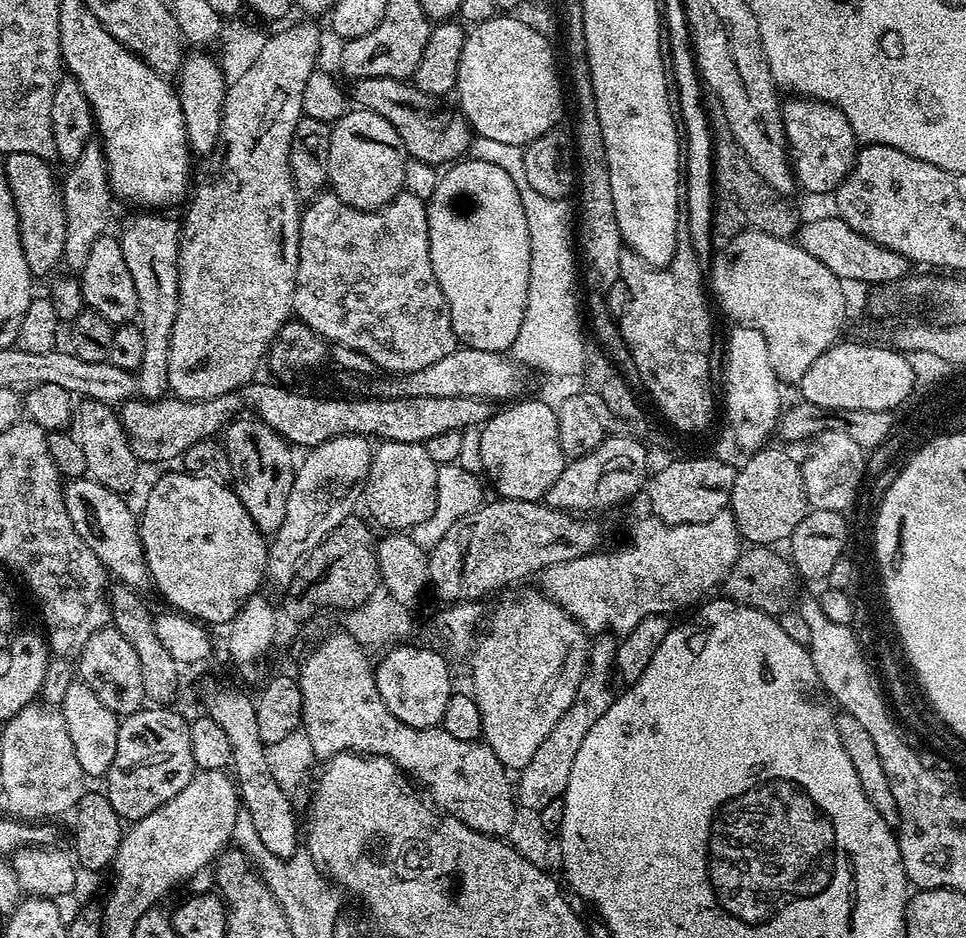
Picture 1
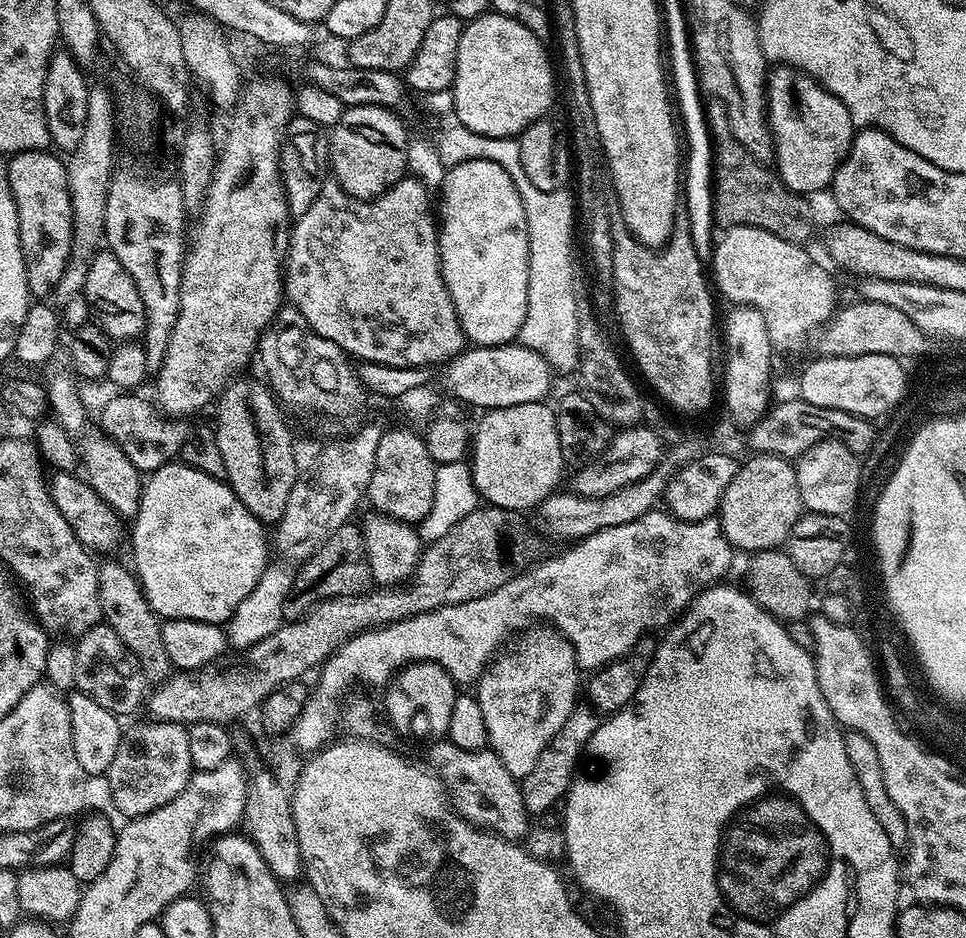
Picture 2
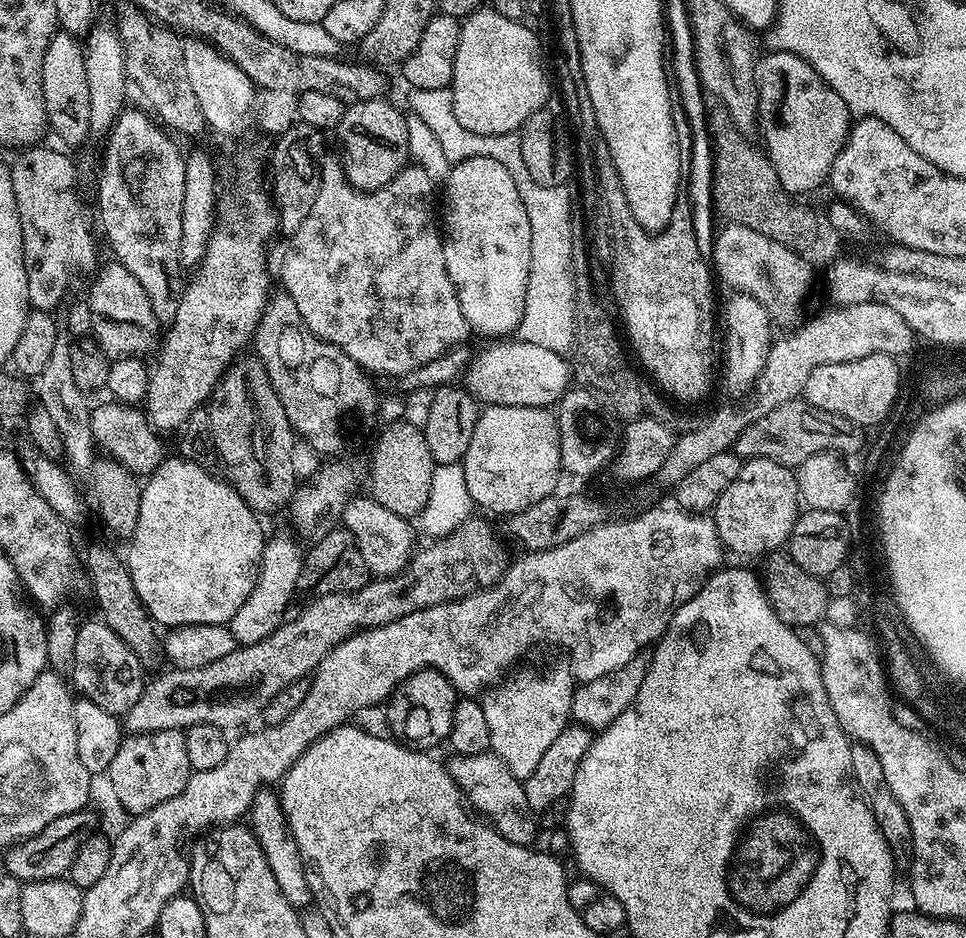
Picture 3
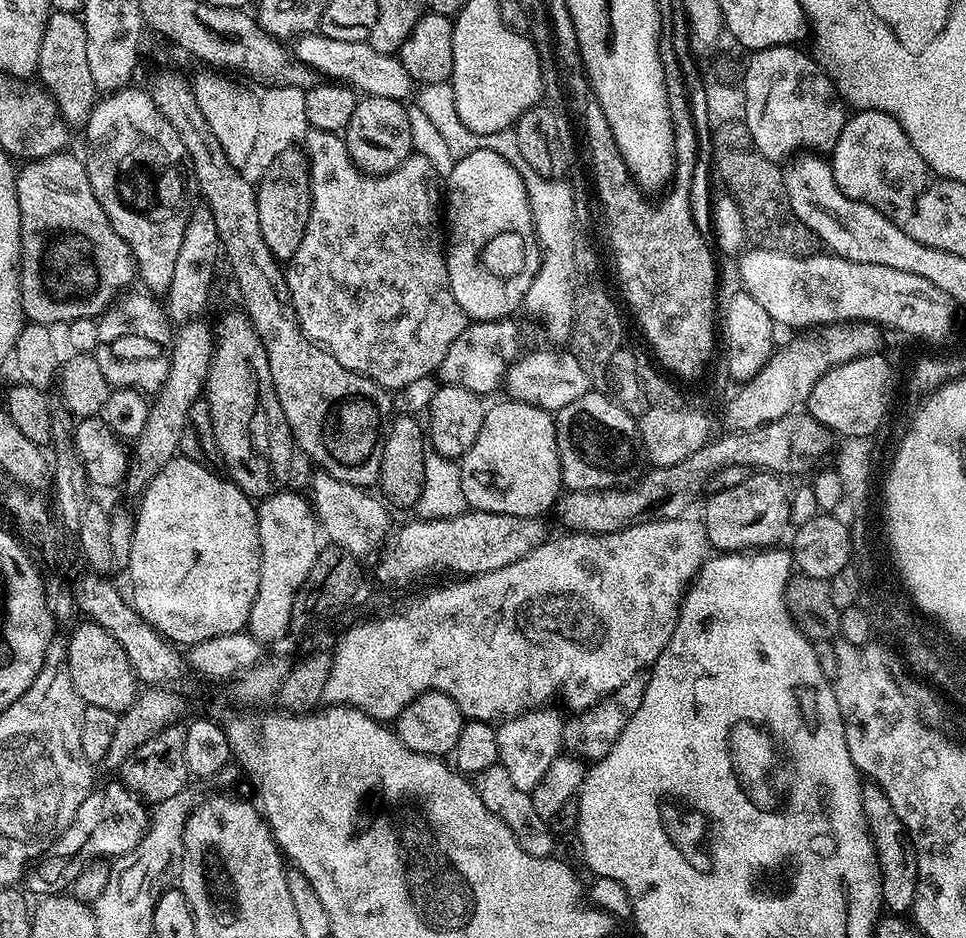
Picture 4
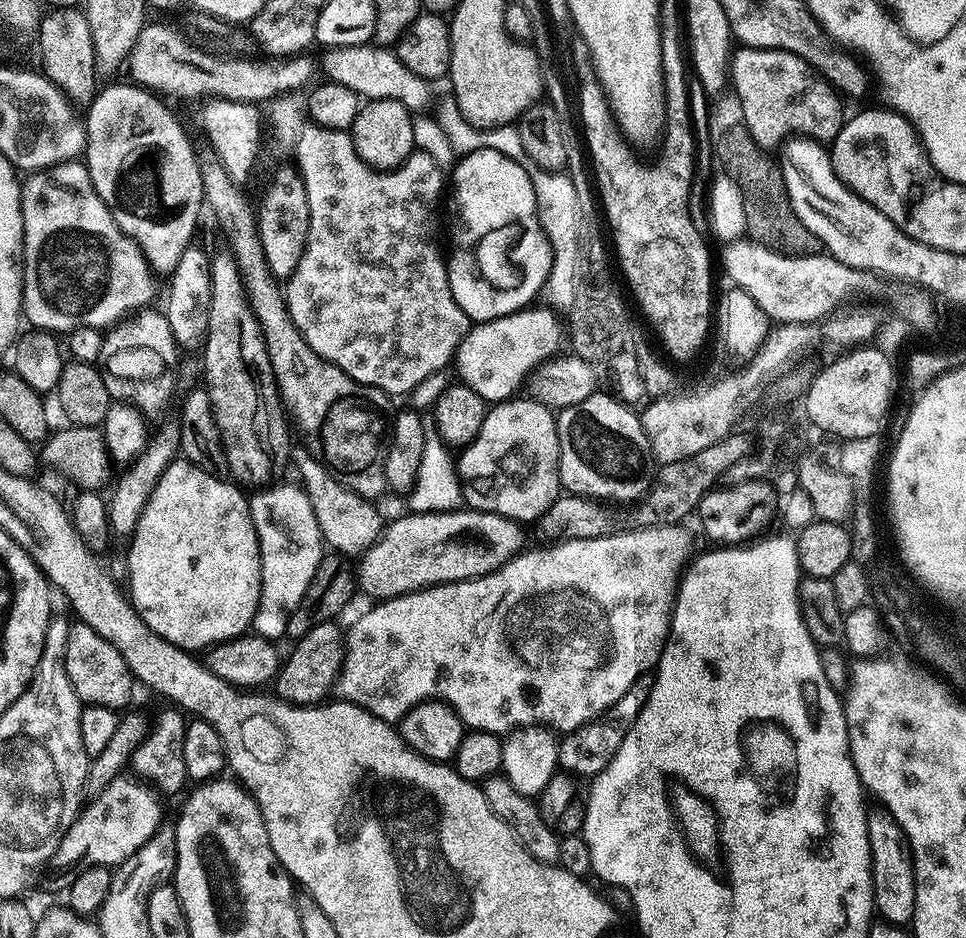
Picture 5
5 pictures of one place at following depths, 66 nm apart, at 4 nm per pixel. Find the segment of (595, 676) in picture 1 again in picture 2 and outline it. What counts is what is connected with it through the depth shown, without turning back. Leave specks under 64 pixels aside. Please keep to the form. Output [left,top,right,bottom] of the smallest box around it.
[520,707,601,813]

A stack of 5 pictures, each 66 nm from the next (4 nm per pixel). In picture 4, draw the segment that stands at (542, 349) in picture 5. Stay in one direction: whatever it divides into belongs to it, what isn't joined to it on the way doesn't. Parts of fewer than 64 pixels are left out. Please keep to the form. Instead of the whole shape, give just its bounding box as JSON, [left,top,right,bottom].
[435,319,521,398]

